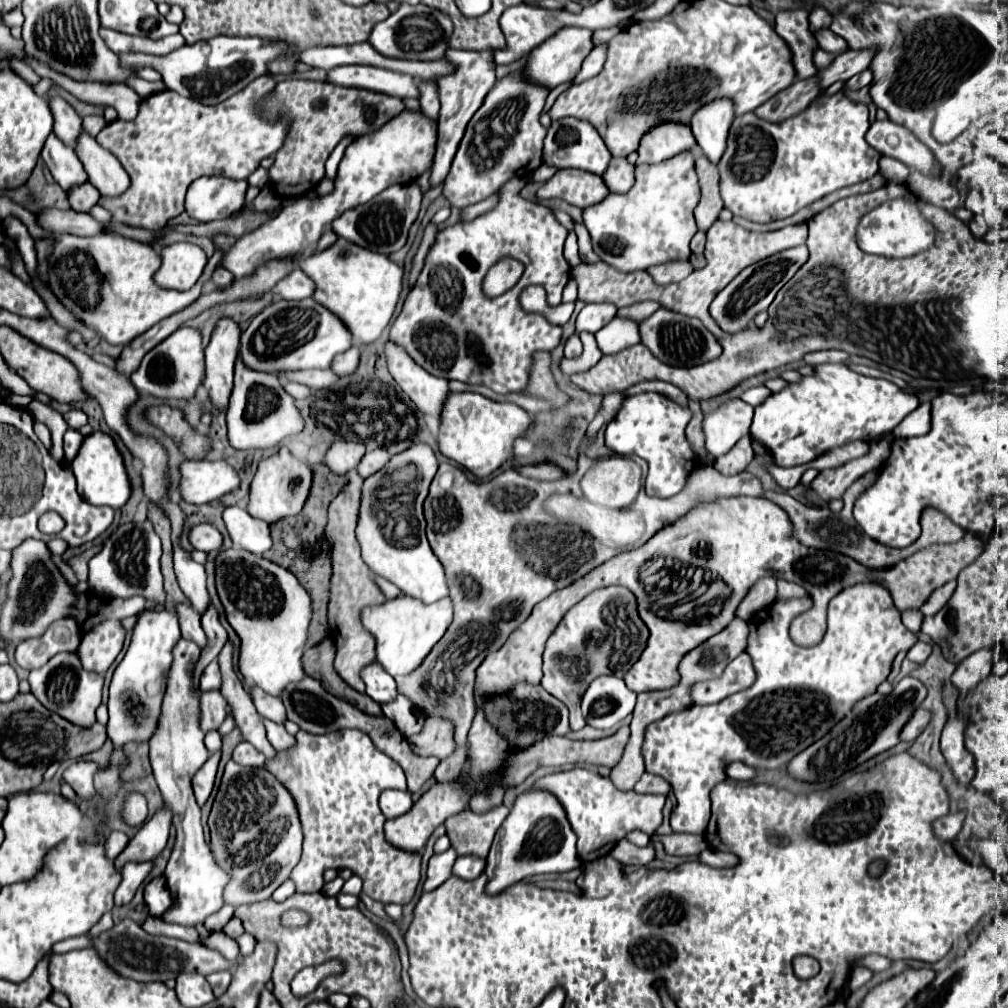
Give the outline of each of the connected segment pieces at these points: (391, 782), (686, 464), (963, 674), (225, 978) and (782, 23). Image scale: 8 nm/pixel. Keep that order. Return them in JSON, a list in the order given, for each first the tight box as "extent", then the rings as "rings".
[{"extent":[263,729,421,905],"rings":[[[299,729],[295,735],[295,745],[287,751],[279,751],[273,759],[267,759],[263,767],[291,793],[303,827],[303,855],[291,871],[297,893],[321,891],[323,873],[327,869],[351,869],[363,879],[363,893],[375,901],[405,905],[413,899],[421,877],[421,853],[409,853],[387,843],[383,833],[383,823],[387,819],[377,803],[379,793],[387,787],[401,787],[407,791],[405,773],[393,759],[375,749],[365,733],[359,729],[343,729],[325,735],[311,735]]]},{"extent":[605,393,699,497],"rings":[[[641,393],[627,397],[617,417],[605,429],[605,445],[619,455],[637,455],[647,459],[649,475],[645,491],[651,497],[671,497],[685,485],[685,475],[699,463],[691,451],[685,427],[691,421],[691,411],[673,403],[659,393]]]},{"extent":[951,647,992,693],"rings":[[[983,647],[979,651],[975,651],[975,655],[965,657],[955,673],[951,675],[953,685],[959,689],[959,693],[969,691],[971,687],[975,687],[975,683],[979,683],[981,679],[985,679],[985,675],[990,675],[992,669],[992,657],[989,647]]]},{"extent":[207,971,231,997],"rings":[[[217,971],[217,973],[207,975],[207,981],[209,981],[215,997],[221,997],[221,995],[227,991],[229,983],[231,983],[231,973],[227,973],[227,971]]]},{"extent":[775,7,817,79],"rings":[[[799,7],[793,10],[781,10],[775,17],[775,31],[779,33],[793,51],[793,65],[797,69],[797,79],[809,79],[817,75],[813,63],[813,53],[817,49],[815,35],[809,31],[809,13]]]}]

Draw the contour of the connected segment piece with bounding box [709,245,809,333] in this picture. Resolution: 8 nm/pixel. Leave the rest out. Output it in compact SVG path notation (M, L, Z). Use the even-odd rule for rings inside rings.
M801 245L801 247L793 247L793 249L785 249L781 253L775 253L767 259L743 269L727 287L723 287L717 293L717 297L713 299L713 303L709 307L711 317L727 333L737 333L737 331L747 329L753 323L753 317L759 311L765 311L769 307L769 303L773 301L777 291L807 263L807 259L809 259L809 249L805 245Z

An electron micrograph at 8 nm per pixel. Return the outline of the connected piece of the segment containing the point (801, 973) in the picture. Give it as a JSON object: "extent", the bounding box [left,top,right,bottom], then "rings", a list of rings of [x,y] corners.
{"extent":[792,956,820,979],"rings":[[[798,956],[792,964],[795,975],[800,979],[809,979],[820,971],[819,963],[812,957]]]}

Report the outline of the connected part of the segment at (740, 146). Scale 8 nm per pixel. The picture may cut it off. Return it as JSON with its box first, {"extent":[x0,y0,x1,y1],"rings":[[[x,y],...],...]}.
{"extent":[717,93,882,223],"rings":[[[823,93],[807,109],[781,123],[769,123],[765,119],[759,119],[755,113],[745,113],[735,117],[727,137],[727,147],[717,163],[721,175],[719,189],[725,207],[737,217],[755,223],[769,223],[769,221],[785,219],[837,189],[873,177],[879,171],[877,163],[882,155],[867,145],[865,141],[867,129],[869,129],[867,107],[863,103],[851,101],[843,93],[835,93],[835,95]]]}

